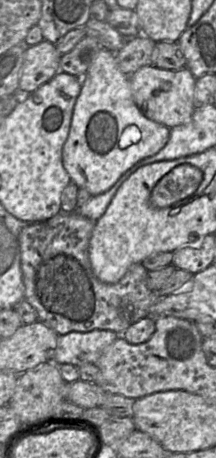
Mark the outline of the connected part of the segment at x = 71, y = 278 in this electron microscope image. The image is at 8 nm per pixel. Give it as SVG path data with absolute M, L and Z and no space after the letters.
M60 211L46 221L28 224L19 234L25 300L37 311L38 320L58 335L93 330L109 330L122 335L132 324L151 316L150 308L158 299L158 292L147 285L148 271L142 263L130 266L121 280L114 284L103 283L94 275L88 250L95 222L76 211Z

